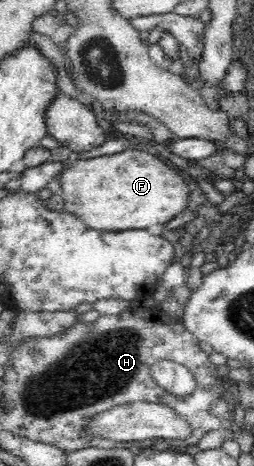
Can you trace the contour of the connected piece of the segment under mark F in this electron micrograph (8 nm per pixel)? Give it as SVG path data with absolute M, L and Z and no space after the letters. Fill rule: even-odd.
M127 147L126 150L103 157L79 159L65 169L58 176L61 194L64 199L64 210L81 218L87 227L99 231L125 231L125 229L147 229L151 225L161 225L173 219L187 208L190 194L189 185L185 179L167 167L166 162L155 157L155 152L144 148Z

